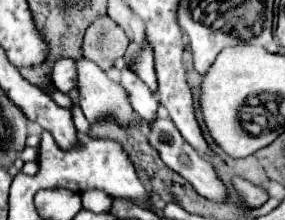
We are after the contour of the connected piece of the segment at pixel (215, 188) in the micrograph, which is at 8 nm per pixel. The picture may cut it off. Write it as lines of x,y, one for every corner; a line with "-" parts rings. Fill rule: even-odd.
154,118
152,122
148,122
146,138
148,138
150,146
160,154
164,164
168,168
172,168
174,172
178,172
180,176
184,176
200,196
212,198
212,200
226,198
226,186
218,180
218,176
216,176
214,168
210,166
210,162
200,152
196,152
192,146
188,146
188,142
184,142
184,138
180,138
180,132
176,130
176,126
172,124
170,118

